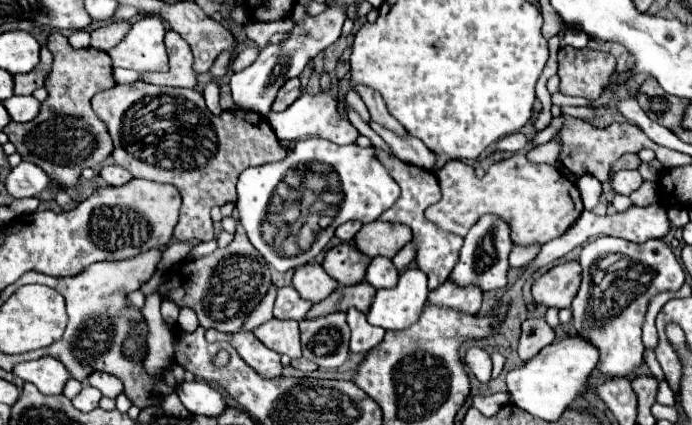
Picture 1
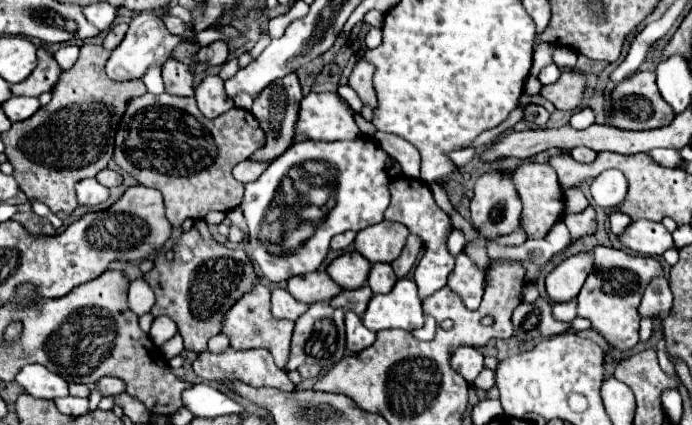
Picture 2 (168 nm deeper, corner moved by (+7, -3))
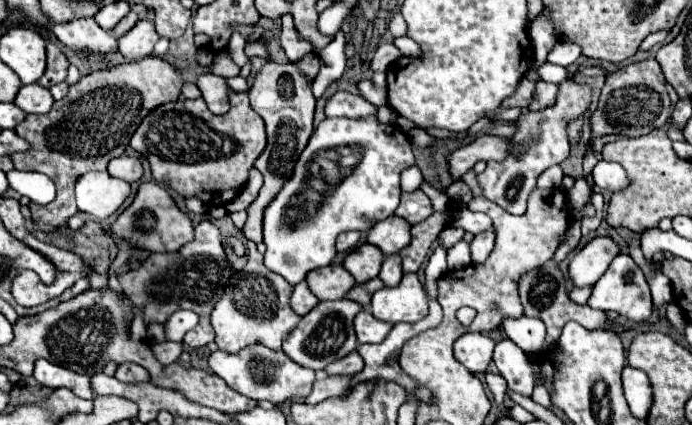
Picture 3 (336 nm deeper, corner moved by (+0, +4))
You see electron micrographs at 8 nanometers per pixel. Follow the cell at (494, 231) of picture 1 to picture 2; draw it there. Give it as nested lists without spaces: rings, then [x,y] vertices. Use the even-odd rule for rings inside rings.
[[[486,172],[486,174],[478,176],[478,180],[474,182],[474,198],[470,200],[470,212],[472,212],[472,224],[480,232],[480,240],[474,244],[466,244],[464,250],[482,270],[486,270],[486,266],[490,262],[490,258],[486,254],[486,242],[494,240],[498,236],[510,234],[512,230],[516,230],[520,226],[518,220],[520,220],[522,204],[520,204],[520,198],[516,196],[512,178],[506,174],[498,174],[498,172]]]

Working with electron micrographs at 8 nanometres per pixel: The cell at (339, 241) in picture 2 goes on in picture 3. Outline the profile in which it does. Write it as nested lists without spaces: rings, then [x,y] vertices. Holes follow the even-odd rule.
[[[347,231],[347,233],[341,233],[337,237],[337,251],[347,251],[351,247],[355,247],[359,241],[359,231]]]

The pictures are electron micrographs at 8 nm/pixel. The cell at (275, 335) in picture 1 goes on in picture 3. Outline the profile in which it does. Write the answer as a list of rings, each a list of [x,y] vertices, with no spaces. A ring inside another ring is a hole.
[[[255,243],[249,247],[247,265],[237,271],[231,281],[233,283],[227,287],[227,293],[223,293],[211,313],[211,323],[217,333],[215,343],[219,349],[227,353],[239,353],[247,345],[263,343],[273,351],[281,351],[283,339],[301,321],[301,317],[289,307],[291,285],[263,265],[263,255],[257,251]]]

